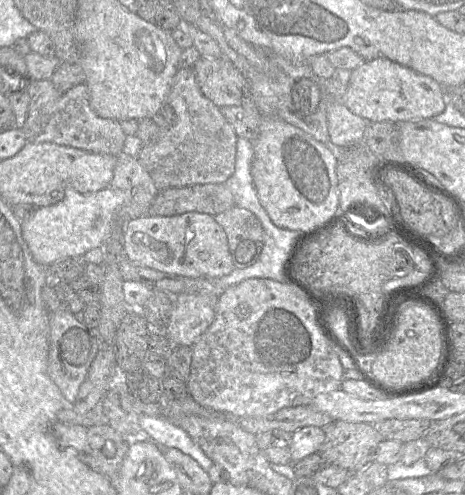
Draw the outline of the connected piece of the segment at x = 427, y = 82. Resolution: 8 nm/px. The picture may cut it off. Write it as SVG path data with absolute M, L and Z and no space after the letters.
M386 58L363 62L351 71L343 103L367 122L393 122L431 119L446 107L446 90L436 80Z

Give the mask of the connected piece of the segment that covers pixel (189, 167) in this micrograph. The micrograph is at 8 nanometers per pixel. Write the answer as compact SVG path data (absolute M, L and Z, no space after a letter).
M192 67L178 69L173 78L168 103L175 113L173 124L167 129L160 129L159 140L153 145L143 146L137 155L139 162L152 178L156 188L165 190L197 184L225 183L235 170L238 136L222 115L219 107L201 93Z

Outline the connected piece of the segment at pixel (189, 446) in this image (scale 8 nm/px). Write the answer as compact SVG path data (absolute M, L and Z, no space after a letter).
M141 415L140 425L150 440L161 448L177 448L192 458L197 458L196 454L201 453L205 459L209 459L185 430L165 417Z

